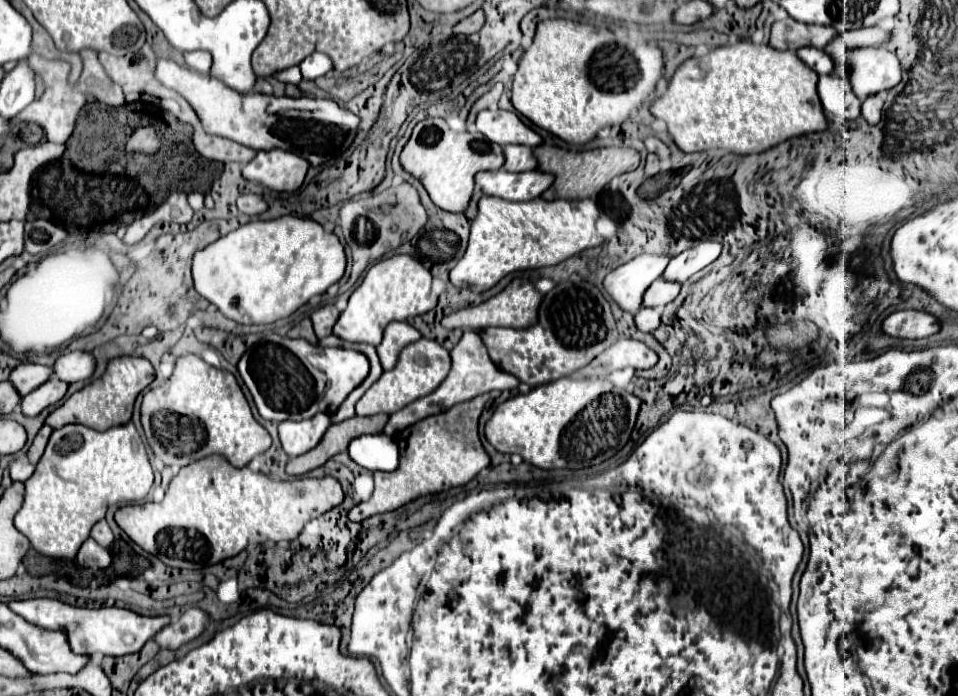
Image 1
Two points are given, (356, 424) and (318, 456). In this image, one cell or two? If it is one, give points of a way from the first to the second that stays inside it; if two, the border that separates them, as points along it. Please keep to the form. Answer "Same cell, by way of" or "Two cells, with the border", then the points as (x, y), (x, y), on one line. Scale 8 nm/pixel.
Same cell, by way of (336, 436)

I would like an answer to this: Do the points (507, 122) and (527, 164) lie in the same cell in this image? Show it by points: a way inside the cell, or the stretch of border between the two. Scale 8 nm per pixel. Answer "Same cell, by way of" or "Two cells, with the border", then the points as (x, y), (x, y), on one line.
Two cells, with the border (503, 148), (506, 147), (506, 145), (511, 144), (520, 144), (533, 148)

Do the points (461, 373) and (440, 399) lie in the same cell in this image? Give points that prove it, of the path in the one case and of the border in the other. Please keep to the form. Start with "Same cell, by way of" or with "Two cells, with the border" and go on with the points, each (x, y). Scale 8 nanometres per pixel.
Same cell, by way of (449, 386)

